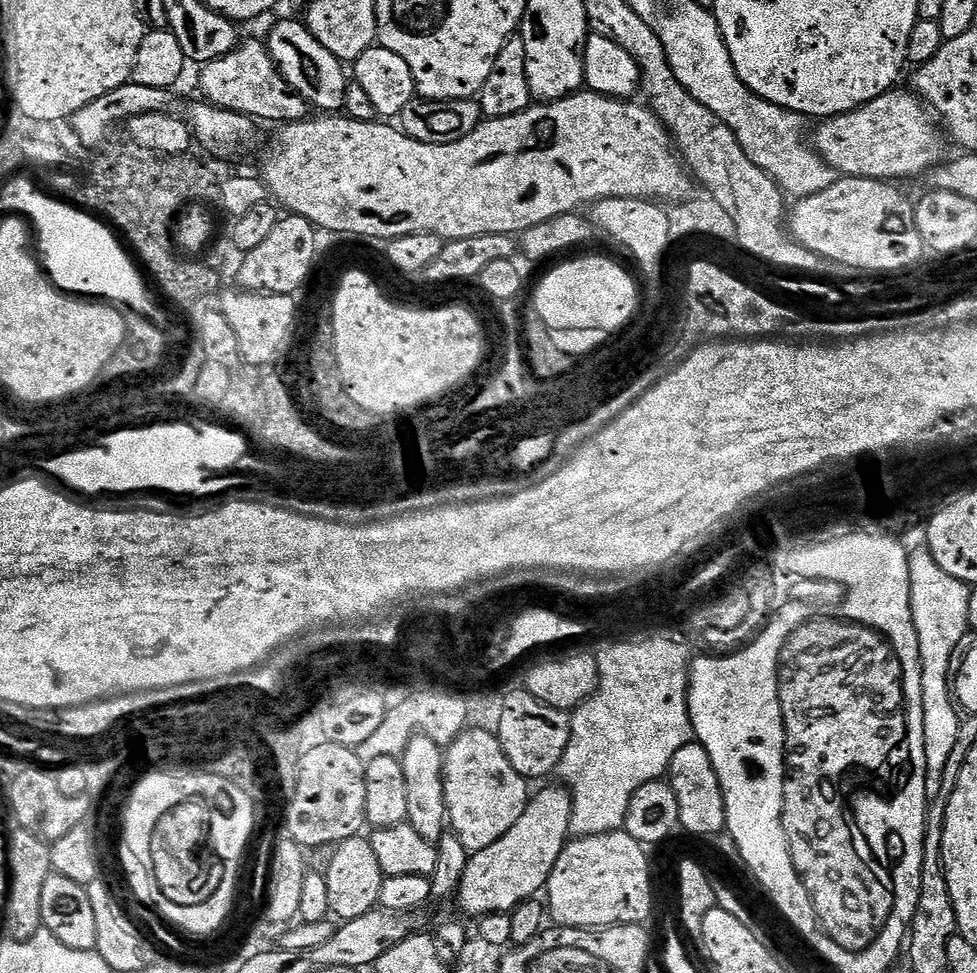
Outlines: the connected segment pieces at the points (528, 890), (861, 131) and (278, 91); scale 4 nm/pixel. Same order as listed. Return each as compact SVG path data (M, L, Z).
M557 786L557 788L544 788L537 796L535 793L529 799L522 818L518 818L518 822L514 822L514 826L510 826L510 830L506 830L506 834L502 834L502 838L498 838L498 842L494 842L494 846L486 846L486 850L469 855L466 874L454 897L455 903L460 903L461 910L465 912L463 915L479 918L495 912L511 914L522 902L539 897L548 887L548 879L554 870L554 862L558 862L565 844L570 839L571 832L571 792L563 786Z
M893 90L882 94L878 98L874 98L870 102L866 102L861 108L850 110L841 116L830 116L823 121L824 124L816 132L816 144L814 140L815 151L820 153L820 156L832 168L833 172L839 174L841 177L857 176L858 178L866 178L867 180L883 180L885 182L901 182L900 180L908 180L911 176L923 177L925 174L932 171L938 165L945 163L946 155L944 156L944 140L946 144L946 136L938 127L937 121L934 119L933 113L929 111L923 100L919 96L913 94L911 91L900 92L901 90Z
M245 39L234 51L226 54L226 58L218 58L203 65L199 72L200 92L204 95L201 97L215 108L253 116L261 122L273 120L276 126L296 124L300 120L309 119L310 106L293 90L290 82L282 78L263 39Z

